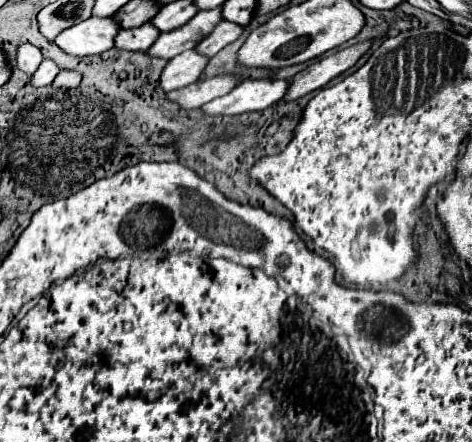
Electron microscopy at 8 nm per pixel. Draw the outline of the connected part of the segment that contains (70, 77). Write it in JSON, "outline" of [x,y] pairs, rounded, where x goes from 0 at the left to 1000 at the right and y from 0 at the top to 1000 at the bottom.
{"outline":[[[131,158],[119,172],[119,181],[114,181],[110,195],[119,195],[119,199],[157,199],[169,181],[174,181],[169,163],[161,163],[161,158]]]}

